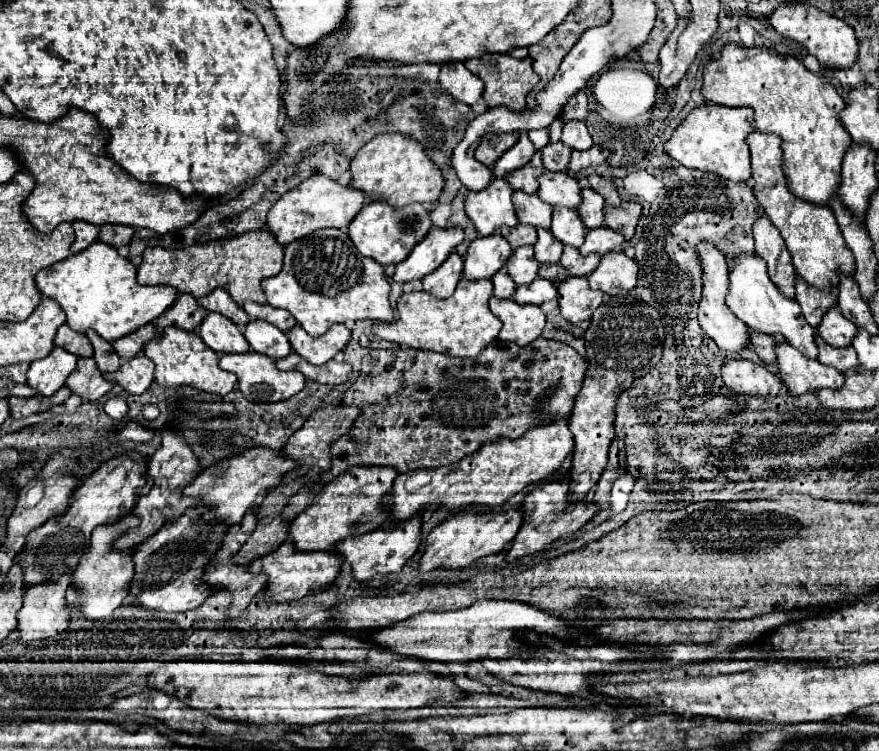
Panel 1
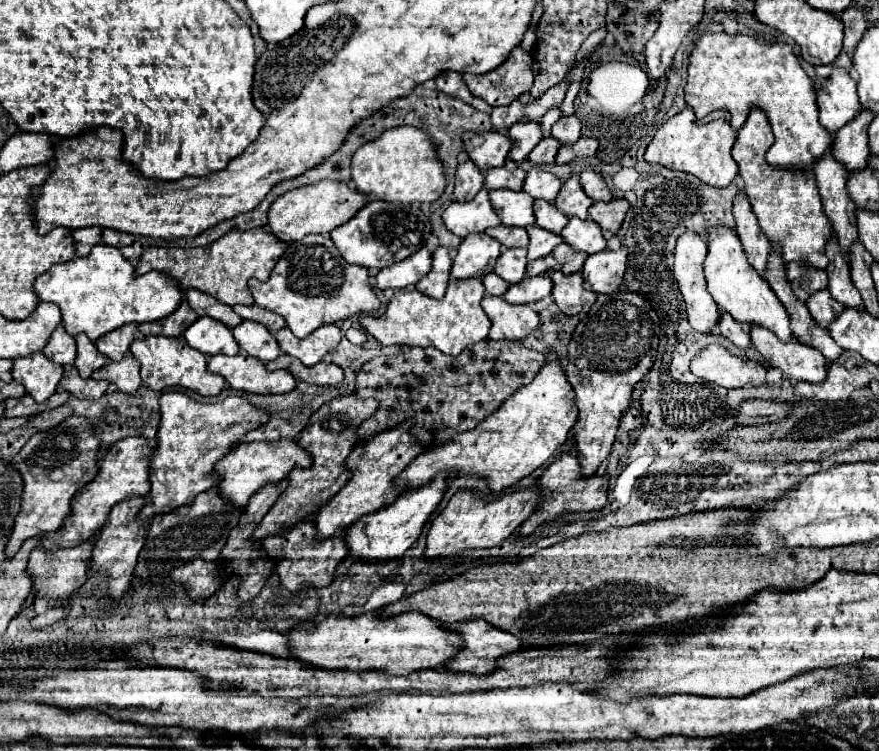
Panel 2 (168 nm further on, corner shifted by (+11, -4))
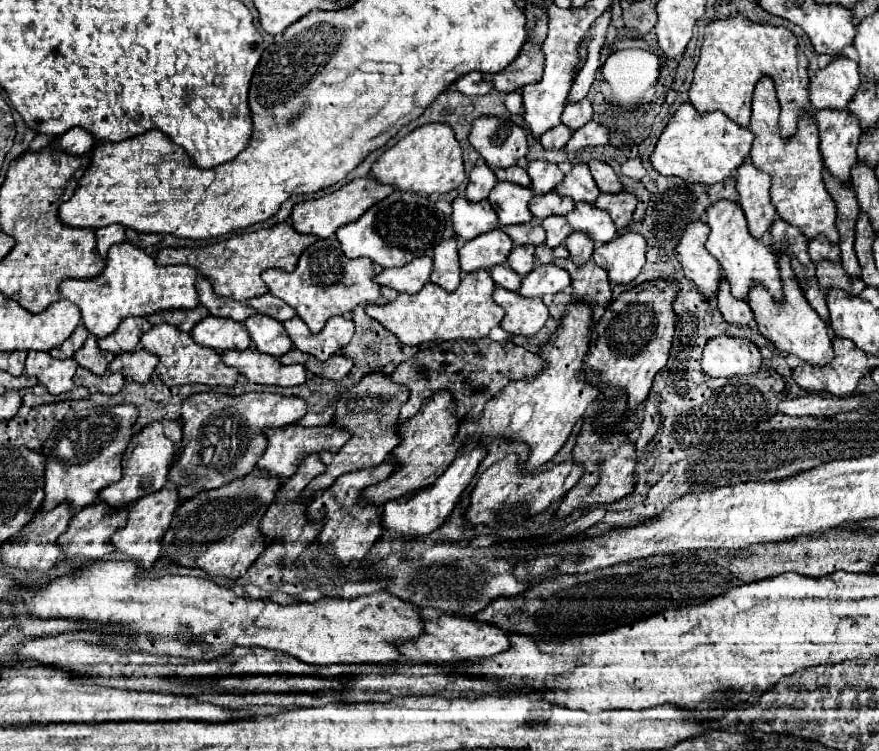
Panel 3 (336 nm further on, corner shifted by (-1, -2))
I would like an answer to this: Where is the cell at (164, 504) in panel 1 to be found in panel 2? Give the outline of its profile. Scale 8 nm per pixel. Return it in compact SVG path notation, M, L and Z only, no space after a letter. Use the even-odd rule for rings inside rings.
M165 393L161 397L161 425L159 425L159 433L157 433L157 449L153 451L151 457L151 493L147 495L151 499L151 503L147 503L145 509L145 517L151 519L163 511L173 511L175 507L187 505L191 503L199 493L219 485L221 477L213 471L215 463L227 455L231 451L231 447L235 447L235 443L251 429L257 429L261 425L265 425L269 421L269 411L255 407L253 403L249 403L243 397L227 397L223 401L215 401L215 403L201 403L195 401L191 397L187 397L185 393ZM159 469L167 469L167 481L161 483L159 479L155 479L155 473Z

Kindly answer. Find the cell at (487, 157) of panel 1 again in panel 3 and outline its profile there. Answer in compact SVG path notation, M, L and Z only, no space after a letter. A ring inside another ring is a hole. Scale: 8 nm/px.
M495 117L475 119L469 133L469 143L491 169L513 167L527 153L525 129Z

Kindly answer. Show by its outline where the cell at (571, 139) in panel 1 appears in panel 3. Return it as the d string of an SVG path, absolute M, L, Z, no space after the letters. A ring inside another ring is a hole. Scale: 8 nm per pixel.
M581 99L577 103L567 103L565 109L563 109L563 125L567 125L571 131L575 129L581 129L583 125L587 125L593 117L593 107L587 99Z

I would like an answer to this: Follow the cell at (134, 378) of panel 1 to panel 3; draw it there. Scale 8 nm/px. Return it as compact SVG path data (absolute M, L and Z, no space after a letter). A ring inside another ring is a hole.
M137 349L133 353L121 353L109 363L111 373L121 373L125 379L135 383L147 383L153 369L157 365L157 357L147 353L145 349Z

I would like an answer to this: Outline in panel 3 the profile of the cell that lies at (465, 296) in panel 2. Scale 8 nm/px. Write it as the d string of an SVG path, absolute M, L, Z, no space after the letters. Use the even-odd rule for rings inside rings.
M479 269L479 271L473 271L473 273L465 273L461 277L461 285L453 293L447 293L439 285L425 283L425 287L415 295L399 293L399 297L395 301L391 301L391 303L365 305L365 313L369 317L373 317L375 321L379 321L383 327L387 327L391 333L395 333L395 337L399 337L399 341L403 341L405 345L419 345L419 343L437 341L437 339L443 339L443 341L457 341L457 339L471 341L471 339L487 337L489 331L495 325L499 325L501 319L503 319L503 309L493 301L493 289L495 289L495 283L493 283L489 271Z

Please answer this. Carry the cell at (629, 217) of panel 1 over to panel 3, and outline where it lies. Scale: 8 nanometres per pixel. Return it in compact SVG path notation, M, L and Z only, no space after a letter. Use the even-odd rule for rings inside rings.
M625 191L623 193L617 193L617 195L601 193L599 199L595 201L595 207L607 211L619 231L625 229L627 223L631 221L633 211L635 211L635 205L637 205L637 197L631 195L631 193L625 193Z

